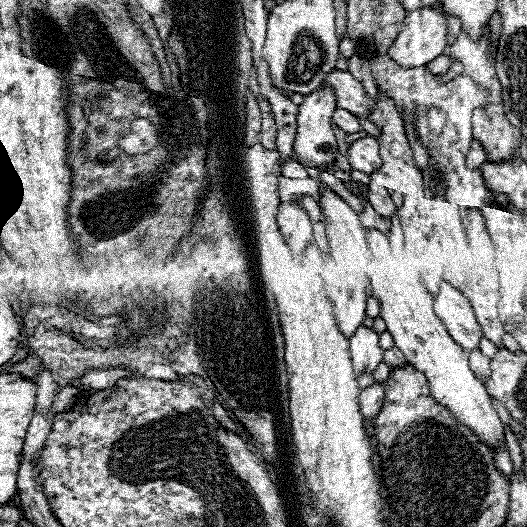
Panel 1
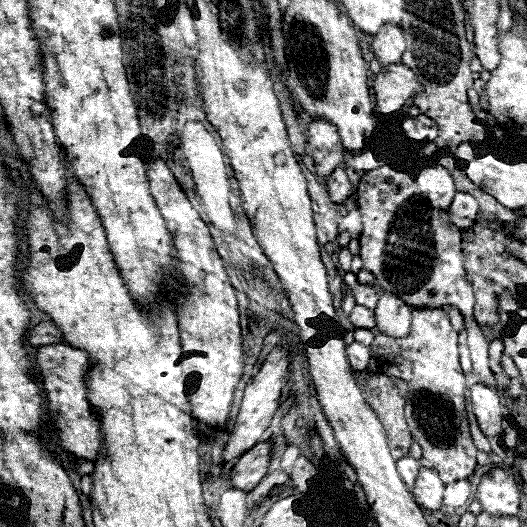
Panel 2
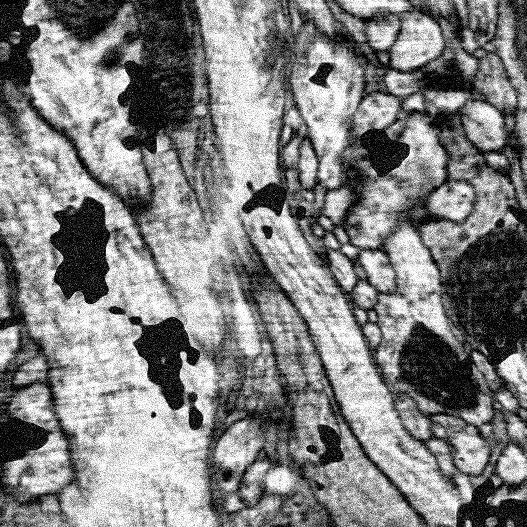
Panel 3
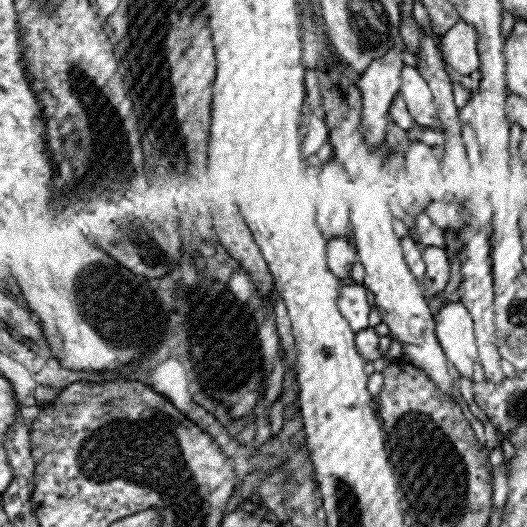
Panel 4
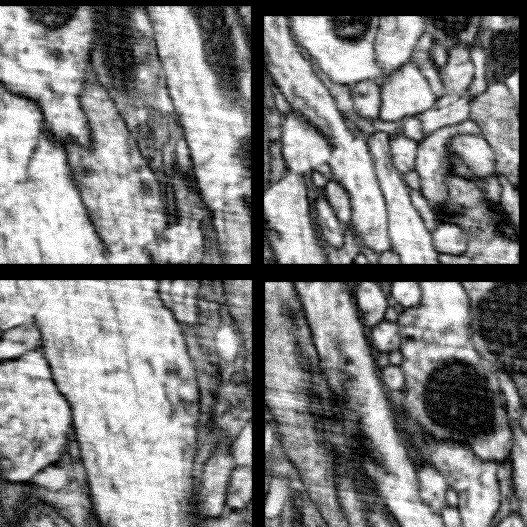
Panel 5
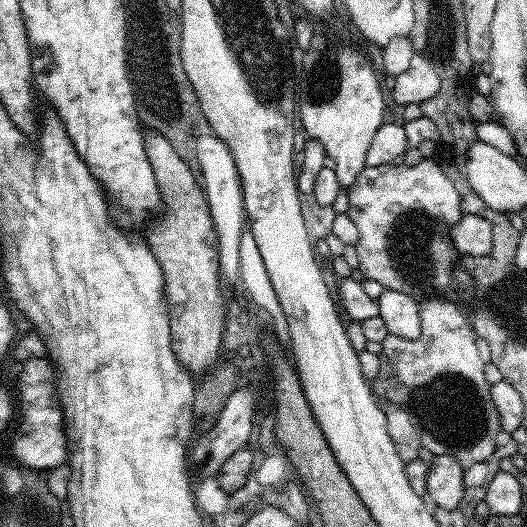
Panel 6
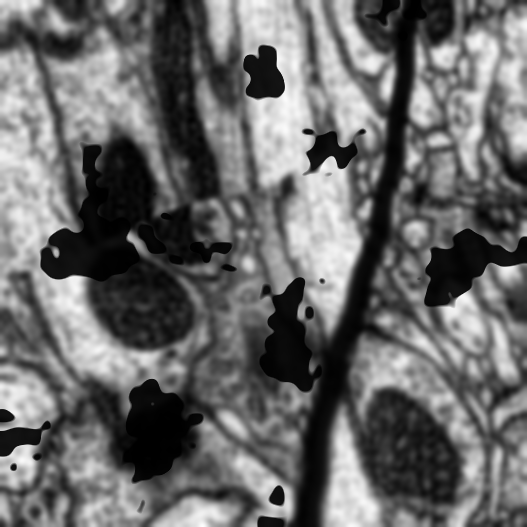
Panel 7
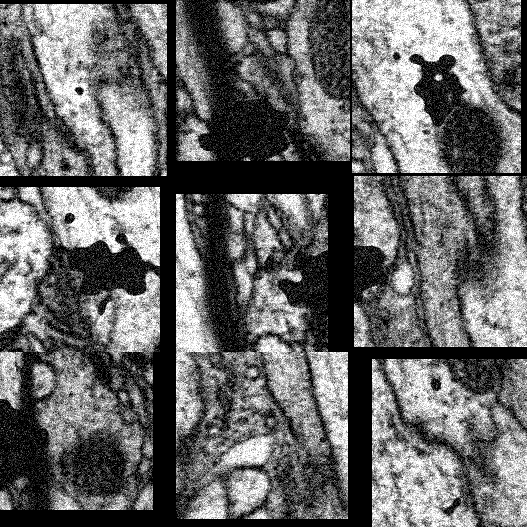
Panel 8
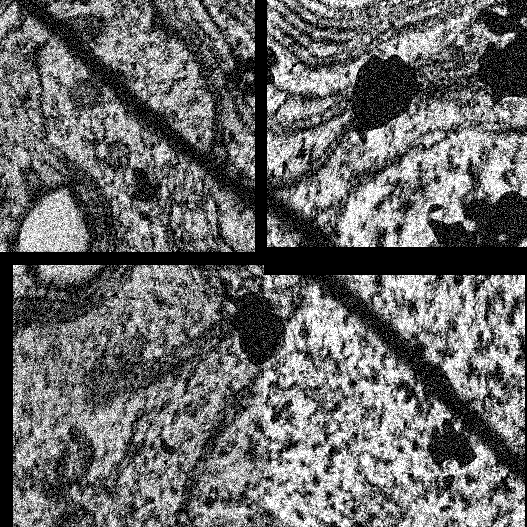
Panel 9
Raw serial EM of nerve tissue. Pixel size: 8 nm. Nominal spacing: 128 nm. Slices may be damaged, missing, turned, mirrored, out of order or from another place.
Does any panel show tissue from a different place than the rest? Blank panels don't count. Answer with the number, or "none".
9

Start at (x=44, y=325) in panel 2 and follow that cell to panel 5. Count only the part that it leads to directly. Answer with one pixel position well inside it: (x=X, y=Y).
(x=16, y=341)

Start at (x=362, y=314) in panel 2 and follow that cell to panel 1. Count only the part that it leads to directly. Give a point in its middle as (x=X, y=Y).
(x=364, y=344)

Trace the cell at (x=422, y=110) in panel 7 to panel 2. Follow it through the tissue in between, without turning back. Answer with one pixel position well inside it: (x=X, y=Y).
(x=505, y=173)

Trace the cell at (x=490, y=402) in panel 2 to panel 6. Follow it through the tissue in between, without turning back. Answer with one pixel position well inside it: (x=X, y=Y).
(x=508, y=400)

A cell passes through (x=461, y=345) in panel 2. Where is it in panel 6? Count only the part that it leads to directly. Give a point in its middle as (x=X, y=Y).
(x=493, y=374)

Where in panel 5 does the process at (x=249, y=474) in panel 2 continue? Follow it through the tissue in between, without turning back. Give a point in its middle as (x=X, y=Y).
(x=243, y=483)

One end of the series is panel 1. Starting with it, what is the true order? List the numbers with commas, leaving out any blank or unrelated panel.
1, 4, 7, 8, 5, 3, 6, 2

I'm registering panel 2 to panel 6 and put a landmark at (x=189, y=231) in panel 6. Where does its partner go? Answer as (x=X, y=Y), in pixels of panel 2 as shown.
(x=178, y=229)

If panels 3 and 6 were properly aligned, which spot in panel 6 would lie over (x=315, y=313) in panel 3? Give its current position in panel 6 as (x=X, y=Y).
(x=308, y=352)

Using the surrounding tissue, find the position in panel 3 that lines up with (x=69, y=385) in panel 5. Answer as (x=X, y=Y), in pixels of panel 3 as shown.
(x=67, y=411)

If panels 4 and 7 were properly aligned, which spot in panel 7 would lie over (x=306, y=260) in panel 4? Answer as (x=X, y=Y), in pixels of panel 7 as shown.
(x=336, y=258)

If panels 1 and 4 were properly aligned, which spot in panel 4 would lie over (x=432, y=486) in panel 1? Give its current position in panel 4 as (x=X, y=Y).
(x=423, y=486)

